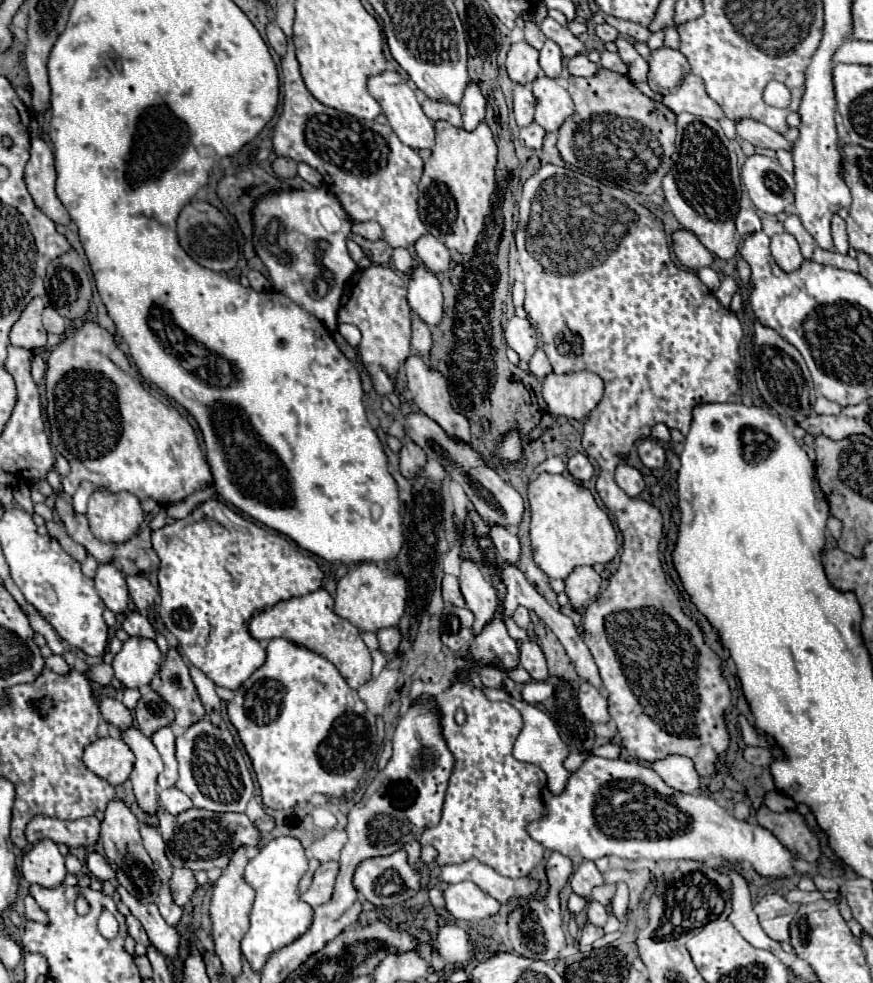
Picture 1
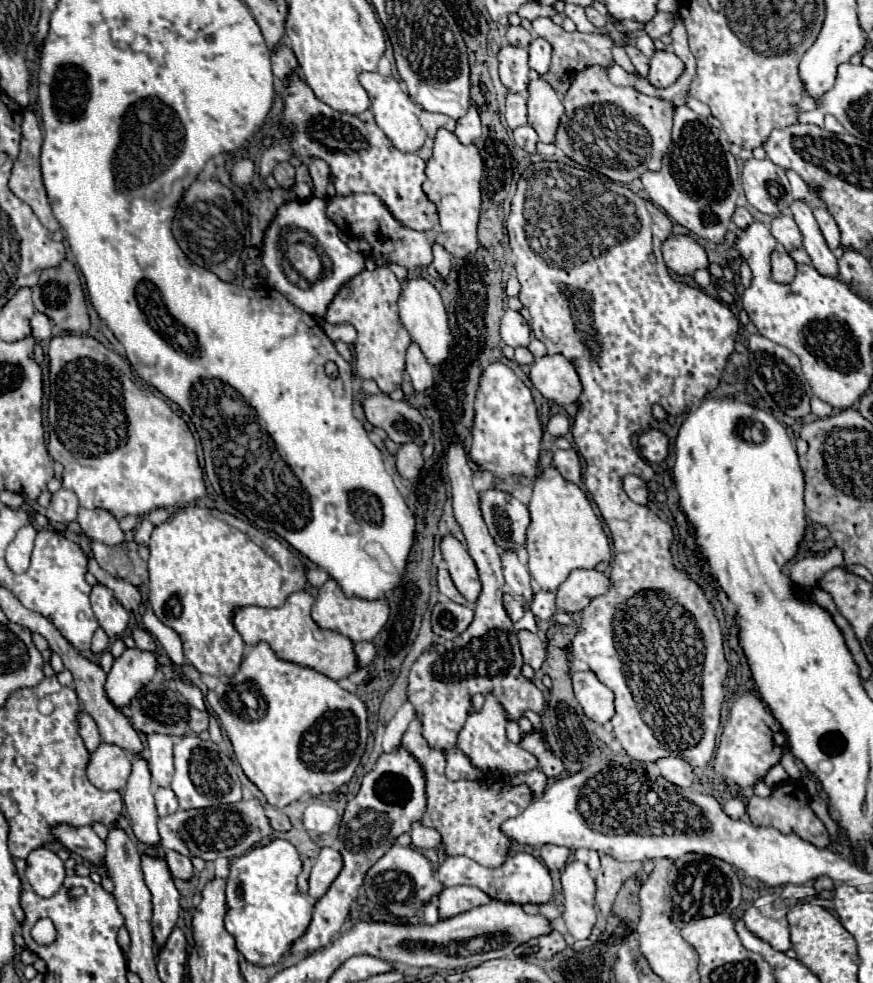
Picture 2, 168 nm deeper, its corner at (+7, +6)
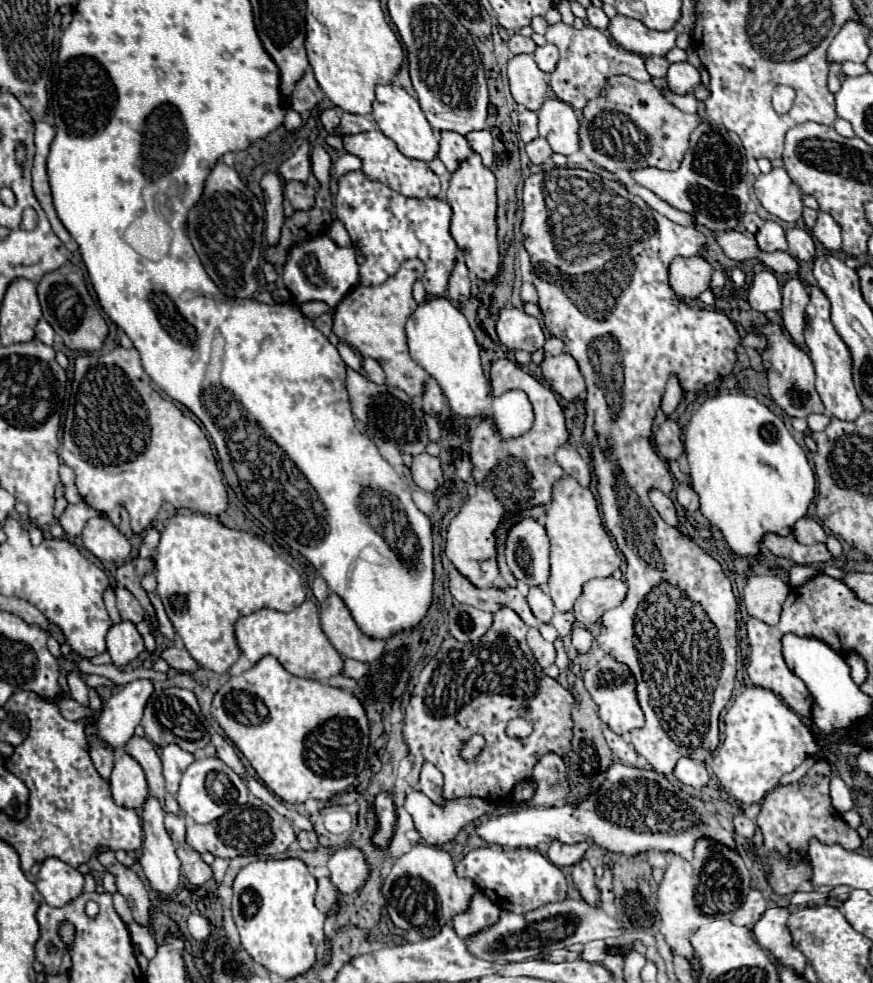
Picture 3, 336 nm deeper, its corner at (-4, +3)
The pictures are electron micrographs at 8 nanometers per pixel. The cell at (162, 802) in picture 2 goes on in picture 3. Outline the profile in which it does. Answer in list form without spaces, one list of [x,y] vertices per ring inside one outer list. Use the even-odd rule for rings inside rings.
[[[165,815],[165,829],[175,843],[185,845],[185,817]]]

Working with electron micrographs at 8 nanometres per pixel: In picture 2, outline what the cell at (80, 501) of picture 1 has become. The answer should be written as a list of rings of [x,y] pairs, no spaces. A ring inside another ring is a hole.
[[[60,488],[58,492],[52,494],[52,502],[46,508],[46,516],[52,522],[68,524],[68,522],[76,520],[76,510],[78,510],[76,494],[72,490],[68,490],[68,488]]]

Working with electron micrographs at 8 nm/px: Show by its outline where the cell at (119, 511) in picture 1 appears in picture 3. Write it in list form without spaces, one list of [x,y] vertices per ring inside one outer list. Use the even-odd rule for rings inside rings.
[[[97,515],[87,521],[83,533],[83,547],[99,561],[127,561],[131,543],[119,533],[119,529],[105,517]]]

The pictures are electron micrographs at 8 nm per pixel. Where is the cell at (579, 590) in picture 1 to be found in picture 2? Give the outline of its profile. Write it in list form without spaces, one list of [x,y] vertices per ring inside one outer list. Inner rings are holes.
[[[594,568],[572,570],[570,576],[558,586],[556,606],[558,610],[564,610],[568,614],[582,612],[592,598],[606,594],[608,586],[610,586],[610,580]]]

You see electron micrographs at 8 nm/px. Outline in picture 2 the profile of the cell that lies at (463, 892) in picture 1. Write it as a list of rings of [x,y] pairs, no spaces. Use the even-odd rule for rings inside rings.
[[[446,886],[438,894],[438,904],[440,904],[440,918],[450,918],[460,912],[466,912],[470,908],[490,904],[492,898],[486,896],[482,890],[474,886]]]

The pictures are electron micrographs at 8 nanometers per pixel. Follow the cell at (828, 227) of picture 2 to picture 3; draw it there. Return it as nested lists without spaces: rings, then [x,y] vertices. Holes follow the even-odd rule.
[[[819,213],[819,219],[811,233],[819,243],[823,243],[825,249],[837,251],[841,247],[841,227],[837,227],[835,219],[827,213]]]

